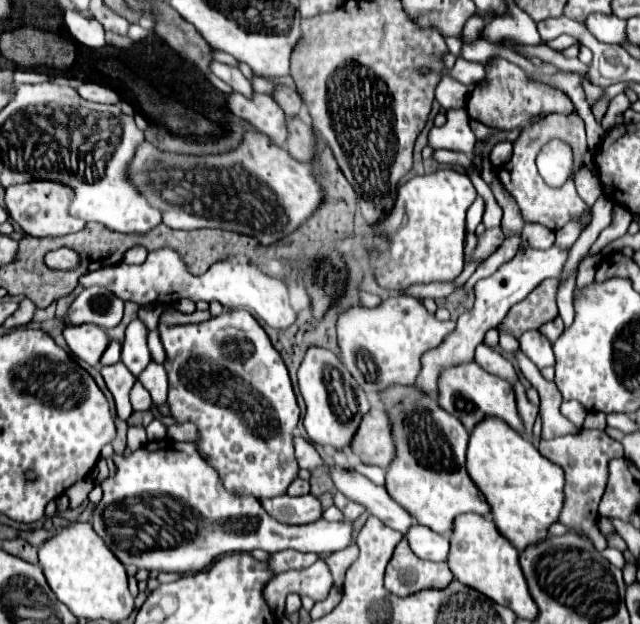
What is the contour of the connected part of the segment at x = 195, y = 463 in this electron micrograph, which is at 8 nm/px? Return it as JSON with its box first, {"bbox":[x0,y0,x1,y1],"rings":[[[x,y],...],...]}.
{"bbox":[93,438,355,572],"rings":[[[171,438],[155,440],[129,456],[115,456],[117,472],[108,476],[101,488],[103,496],[101,502],[93,510],[93,530],[105,540],[107,548],[125,564],[133,564],[137,568],[155,570],[155,572],[201,572],[205,570],[215,558],[233,552],[251,552],[261,548],[269,554],[281,550],[299,550],[299,552],[339,552],[355,544],[355,528],[353,522],[327,522],[319,518],[313,524],[303,526],[289,526],[273,520],[261,506],[259,500],[253,496],[237,496],[225,490],[221,476],[213,466],[209,466],[199,452],[195,450],[193,442],[173,442]]]}

